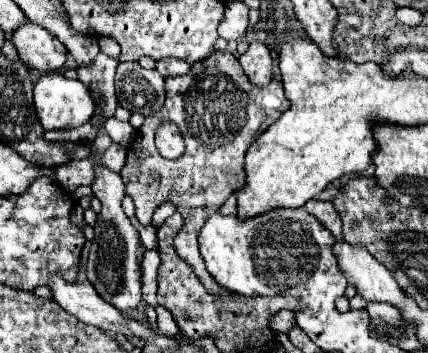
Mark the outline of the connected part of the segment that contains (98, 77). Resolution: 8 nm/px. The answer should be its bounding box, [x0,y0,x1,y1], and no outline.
[76,54,118,120]

